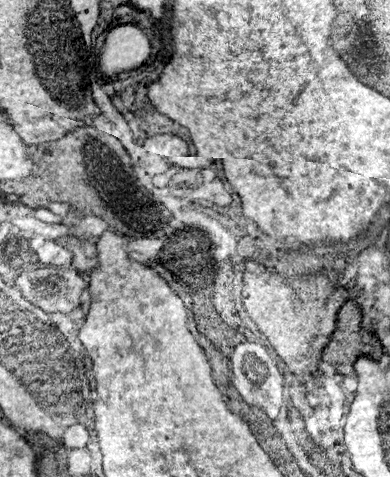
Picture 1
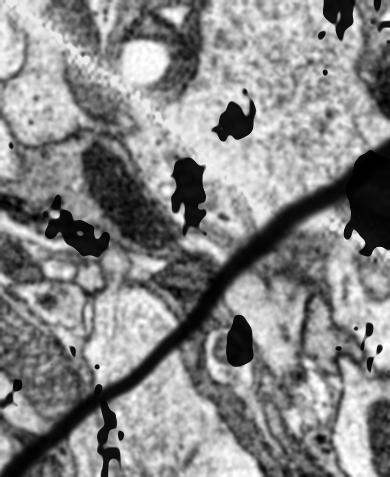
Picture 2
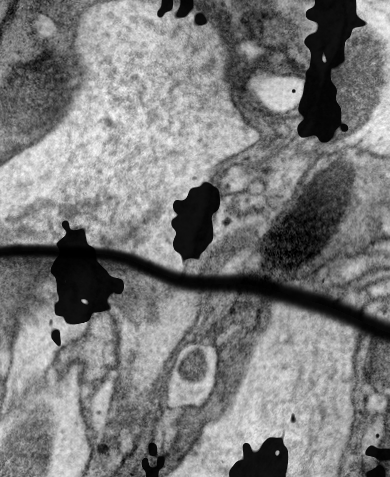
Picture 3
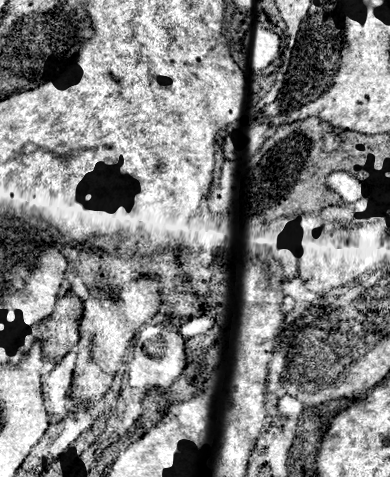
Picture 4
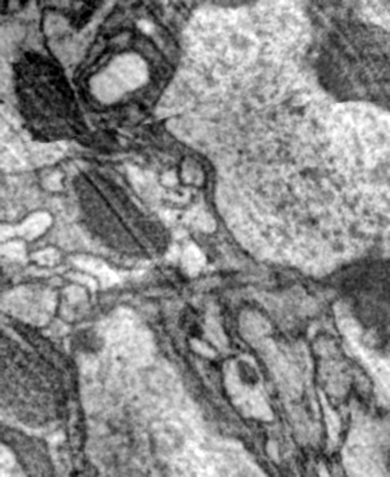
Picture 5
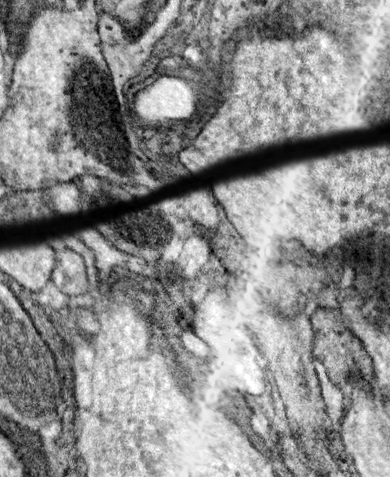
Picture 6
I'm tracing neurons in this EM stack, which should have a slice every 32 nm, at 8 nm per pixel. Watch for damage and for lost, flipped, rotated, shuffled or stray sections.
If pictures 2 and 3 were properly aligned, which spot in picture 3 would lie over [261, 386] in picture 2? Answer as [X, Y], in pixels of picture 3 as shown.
[157, 404]

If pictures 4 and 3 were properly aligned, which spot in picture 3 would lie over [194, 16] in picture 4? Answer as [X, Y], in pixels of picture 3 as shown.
[197, 62]

